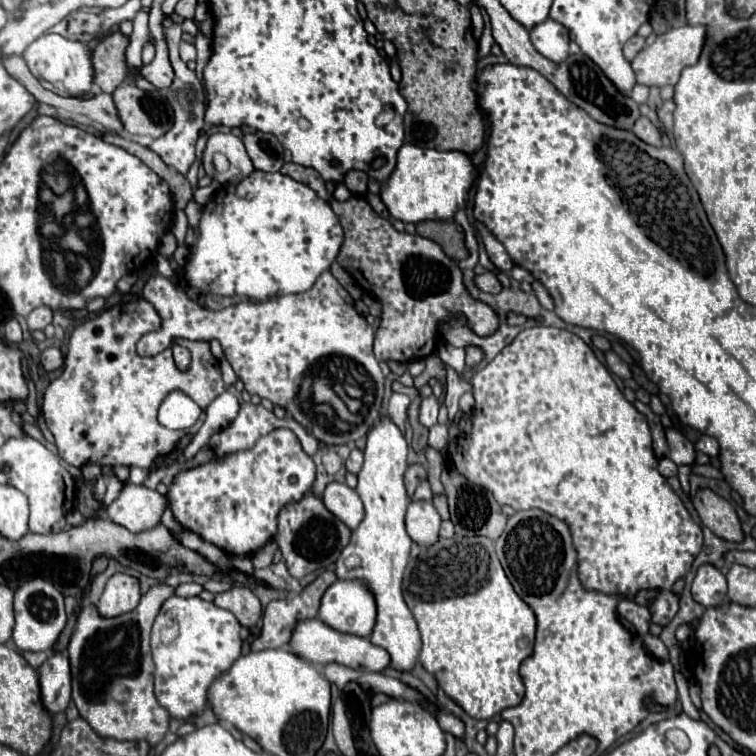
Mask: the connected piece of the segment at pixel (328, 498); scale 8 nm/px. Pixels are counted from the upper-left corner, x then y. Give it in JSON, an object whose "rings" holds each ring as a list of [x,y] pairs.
{"rings":[[[330,483],[322,495],[324,505],[352,531],[364,519],[364,505],[354,489],[344,483]]]}

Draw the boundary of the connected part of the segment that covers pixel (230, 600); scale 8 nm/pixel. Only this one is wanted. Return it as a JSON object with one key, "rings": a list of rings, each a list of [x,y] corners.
{"rings":[[[234,587],[226,593],[218,593],[214,603],[222,609],[232,611],[244,627],[254,627],[262,617],[260,601],[248,587]]]}

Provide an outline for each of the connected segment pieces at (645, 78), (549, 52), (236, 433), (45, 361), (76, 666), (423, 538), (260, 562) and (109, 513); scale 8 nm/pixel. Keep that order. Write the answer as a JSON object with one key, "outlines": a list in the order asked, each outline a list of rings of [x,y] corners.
{"outlines":[[[[686,25],[686,27],[672,27],[664,35],[658,35],[656,41],[644,47],[632,61],[632,69],[636,73],[636,81],[642,85],[676,85],[684,67],[696,65],[706,43],[706,27],[704,25]]],[[[546,19],[544,23],[536,25],[530,31],[530,39],[532,39],[532,45],[546,59],[550,59],[554,63],[560,63],[568,57],[568,43],[570,43],[568,31],[552,19]]],[[[244,403],[238,411],[238,417],[228,425],[228,429],[212,435],[210,445],[212,445],[216,457],[224,457],[228,453],[252,449],[256,439],[260,439],[262,435],[266,435],[274,429],[280,429],[280,427],[286,427],[286,429],[292,429],[294,433],[298,433],[302,449],[308,455],[314,455],[318,451],[320,441],[316,437],[312,437],[306,429],[302,429],[292,417],[278,419],[272,411],[264,409],[262,405],[254,405],[254,403]]],[[[48,347],[42,351],[42,367],[46,371],[54,371],[62,365],[62,353],[58,347]]],[[[152,585],[130,613],[104,619],[94,605],[84,605],[68,645],[72,663],[72,699],[80,715],[100,737],[118,741],[146,739],[152,747],[166,735],[170,715],[154,697],[150,629],[162,603],[174,595],[170,585]]],[[[412,501],[406,511],[406,531],[420,547],[430,547],[438,541],[440,515],[430,501]]],[[[270,541],[262,549],[259,549],[254,555],[250,557],[254,568],[264,568],[272,564],[274,551],[276,551],[276,543]]],[[[118,465],[114,467],[114,475],[124,485],[120,495],[104,509],[106,517],[126,527],[128,531],[146,531],[160,523],[162,511],[168,507],[168,497],[152,491],[144,485],[132,485],[128,481],[128,469]]]]}

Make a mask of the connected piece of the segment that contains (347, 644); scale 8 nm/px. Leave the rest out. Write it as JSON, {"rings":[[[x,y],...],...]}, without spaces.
{"rings":[[[310,619],[310,621],[298,623],[290,645],[292,645],[292,651],[298,653],[302,659],[318,663],[318,665],[334,661],[334,663],[342,663],[352,669],[362,669],[362,671],[372,671],[372,673],[380,673],[390,667],[390,655],[386,649],[374,645],[368,637],[340,633],[340,631],[328,627],[326,623],[322,623],[320,619]]]}

